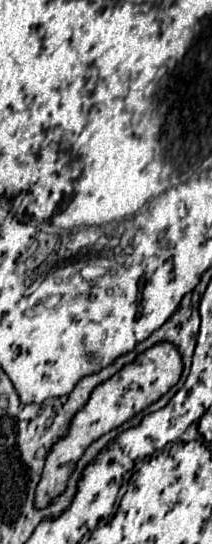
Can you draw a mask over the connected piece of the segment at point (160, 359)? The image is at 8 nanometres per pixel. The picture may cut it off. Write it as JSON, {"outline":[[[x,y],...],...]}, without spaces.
{"outline":[[[162,342],[162,344],[152,346],[144,354],[140,354],[132,364],[126,364],[108,382],[100,384],[92,392],[92,396],[84,404],[84,408],[78,410],[78,414],[72,418],[70,432],[60,442],[56,442],[52,452],[48,454],[42,480],[36,488],[36,504],[34,506],[36,508],[50,506],[50,502],[66,490],[68,478],[72,476],[72,472],[76,468],[76,462],[82,458],[86,448],[92,442],[96,442],[100,436],[104,436],[110,430],[114,430],[114,428],[122,426],[124,422],[132,420],[136,414],[140,414],[150,404],[158,402],[172,386],[176,386],[176,382],[180,380],[180,374],[182,374],[182,360],[180,360],[180,354],[178,354],[176,346],[170,344],[170,342]]]}

